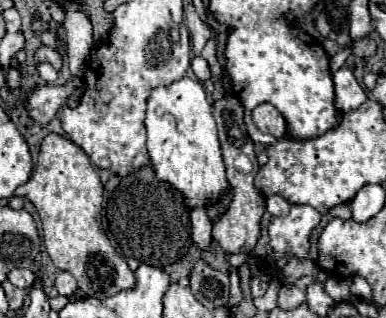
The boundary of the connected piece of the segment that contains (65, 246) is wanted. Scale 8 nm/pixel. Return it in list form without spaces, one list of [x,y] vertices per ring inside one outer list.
[[[49,134],[43,140],[37,168],[31,180],[17,188],[17,194],[27,196],[35,204],[35,210],[43,222],[43,240],[47,254],[57,268],[75,272],[79,290],[83,290],[87,296],[97,294],[99,300],[105,300],[135,284],[133,272],[111,246],[99,224],[103,184],[93,170],[87,154],[69,138]]]

